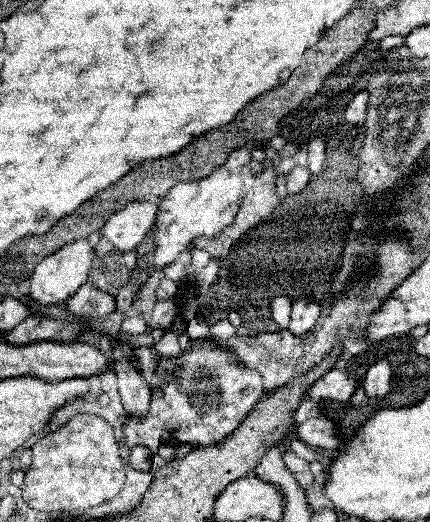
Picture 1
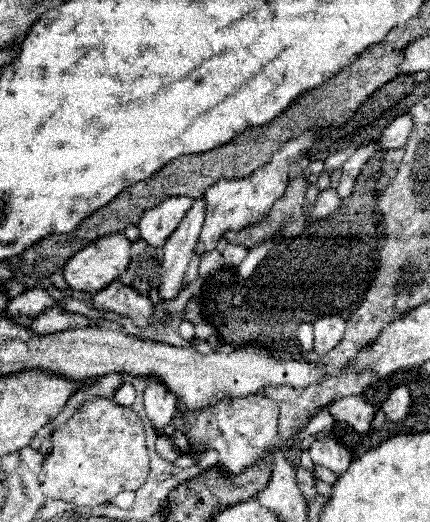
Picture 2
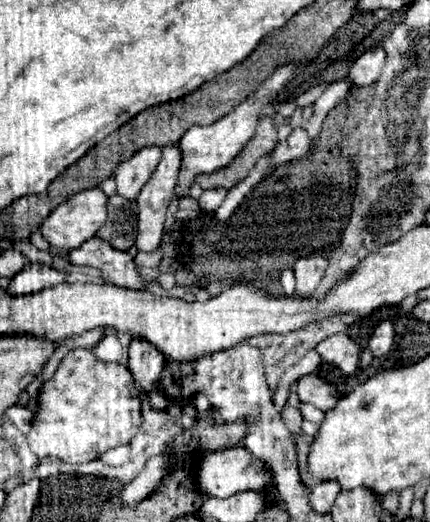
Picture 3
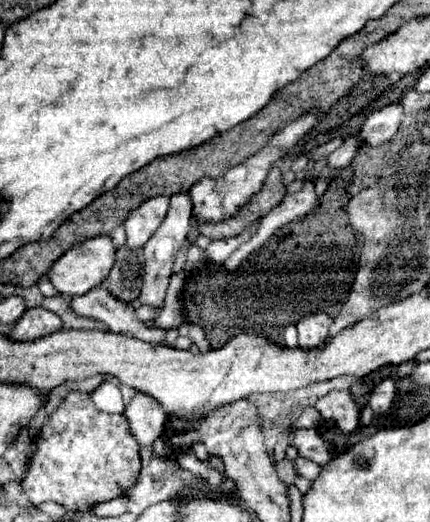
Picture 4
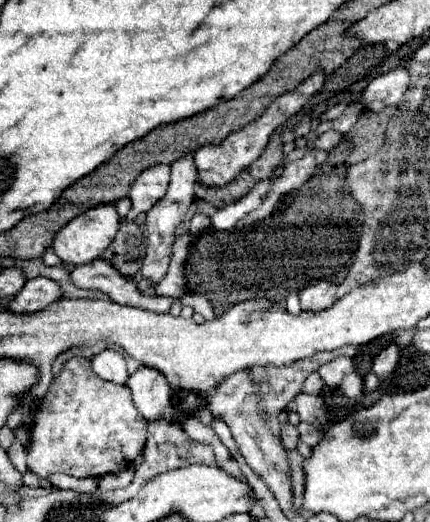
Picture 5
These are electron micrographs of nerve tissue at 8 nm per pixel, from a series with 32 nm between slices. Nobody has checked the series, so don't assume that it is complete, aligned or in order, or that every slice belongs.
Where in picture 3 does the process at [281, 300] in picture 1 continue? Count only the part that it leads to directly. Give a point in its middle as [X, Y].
[288, 280]

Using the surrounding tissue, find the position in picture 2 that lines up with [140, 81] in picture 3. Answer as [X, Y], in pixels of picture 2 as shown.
[172, 129]

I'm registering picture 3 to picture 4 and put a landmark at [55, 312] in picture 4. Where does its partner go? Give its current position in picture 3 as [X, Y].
[50, 266]

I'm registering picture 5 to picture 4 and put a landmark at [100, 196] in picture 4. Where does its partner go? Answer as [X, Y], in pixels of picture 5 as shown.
[102, 166]

